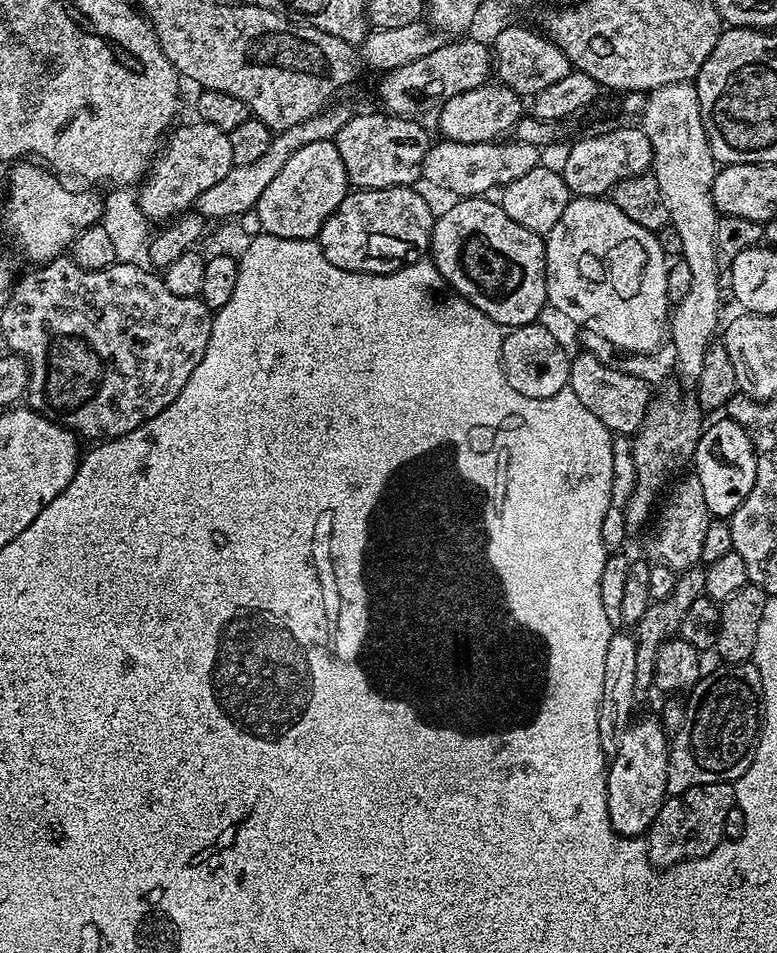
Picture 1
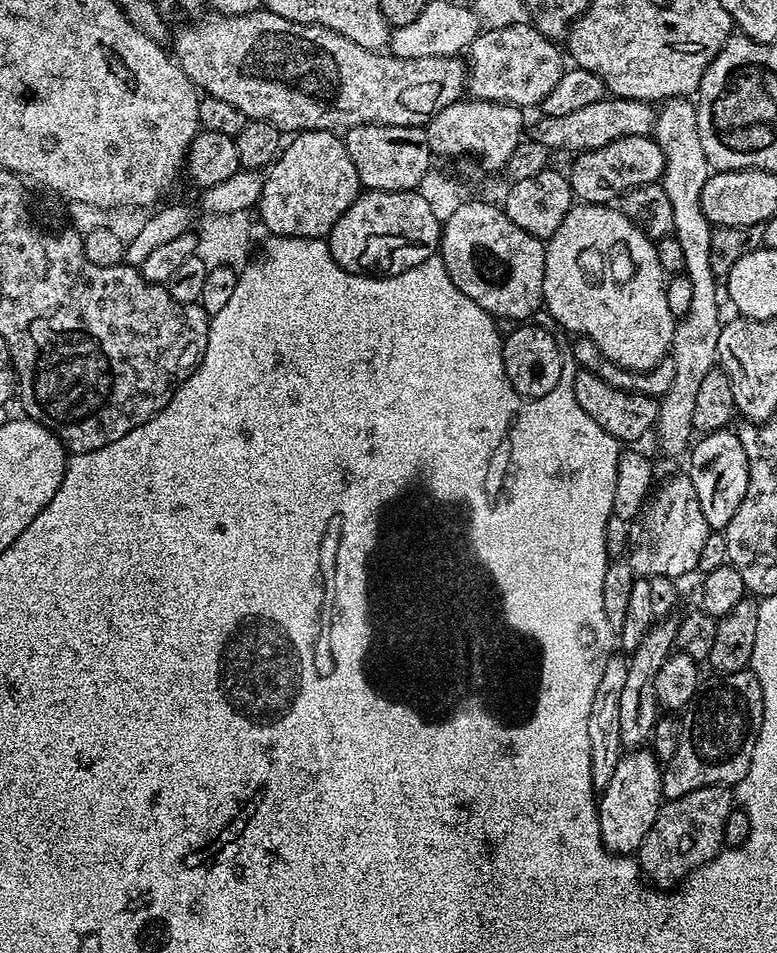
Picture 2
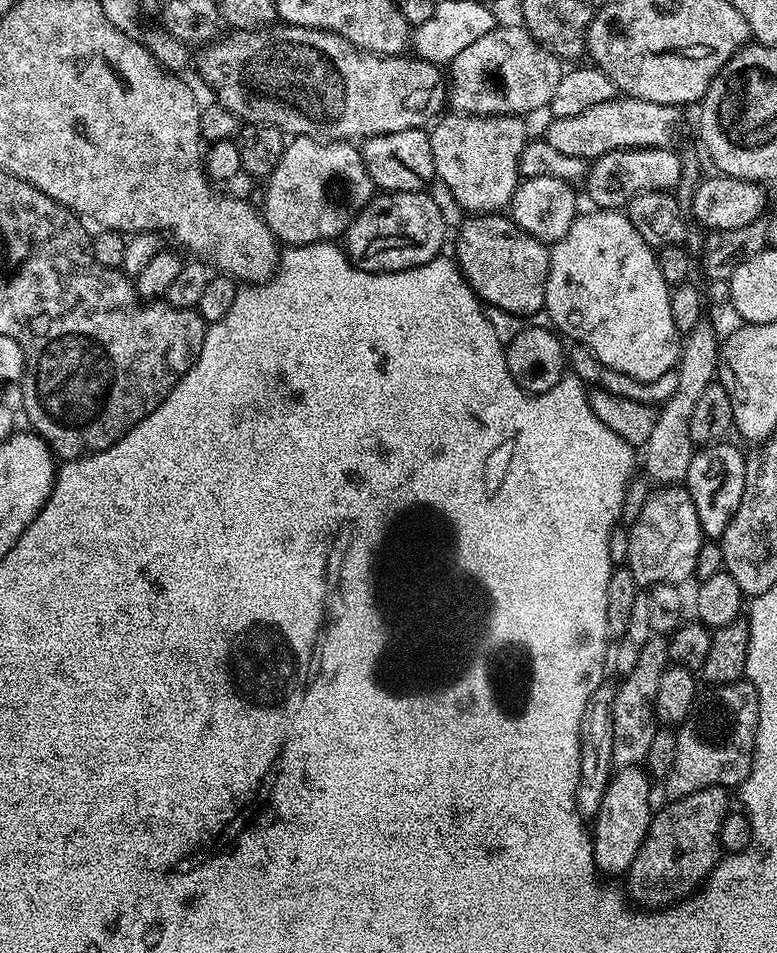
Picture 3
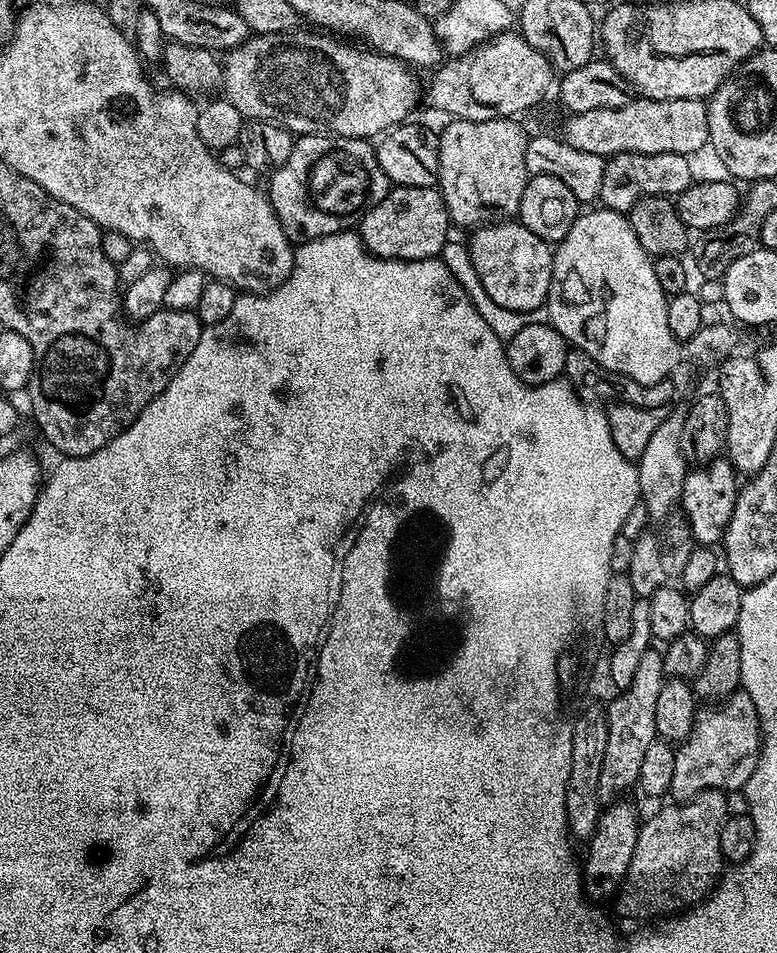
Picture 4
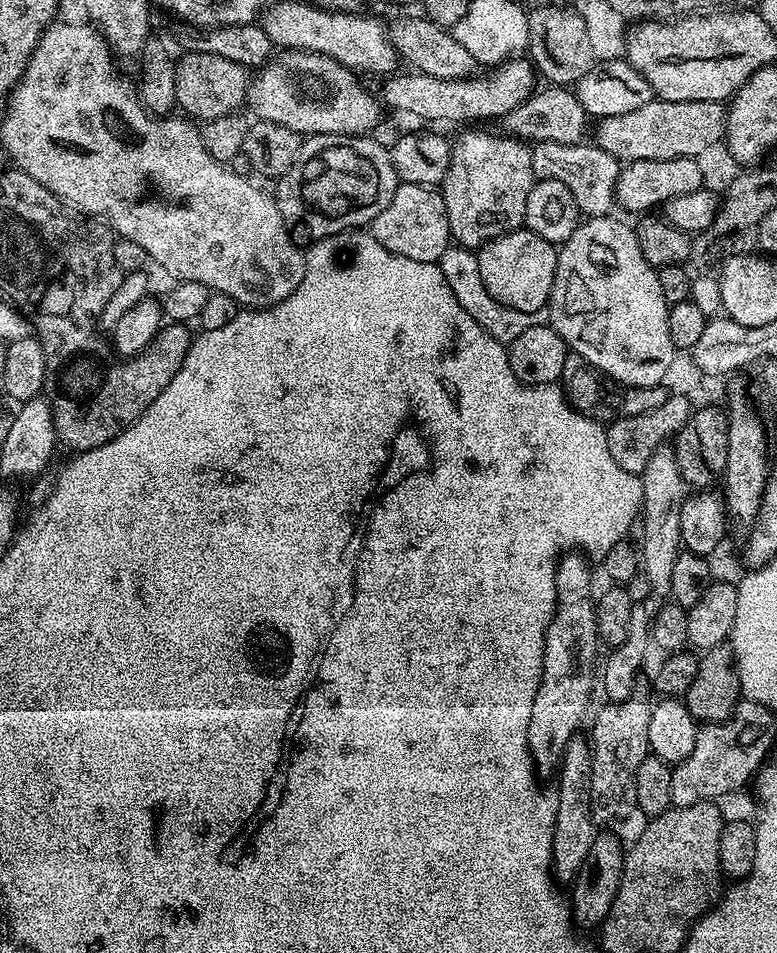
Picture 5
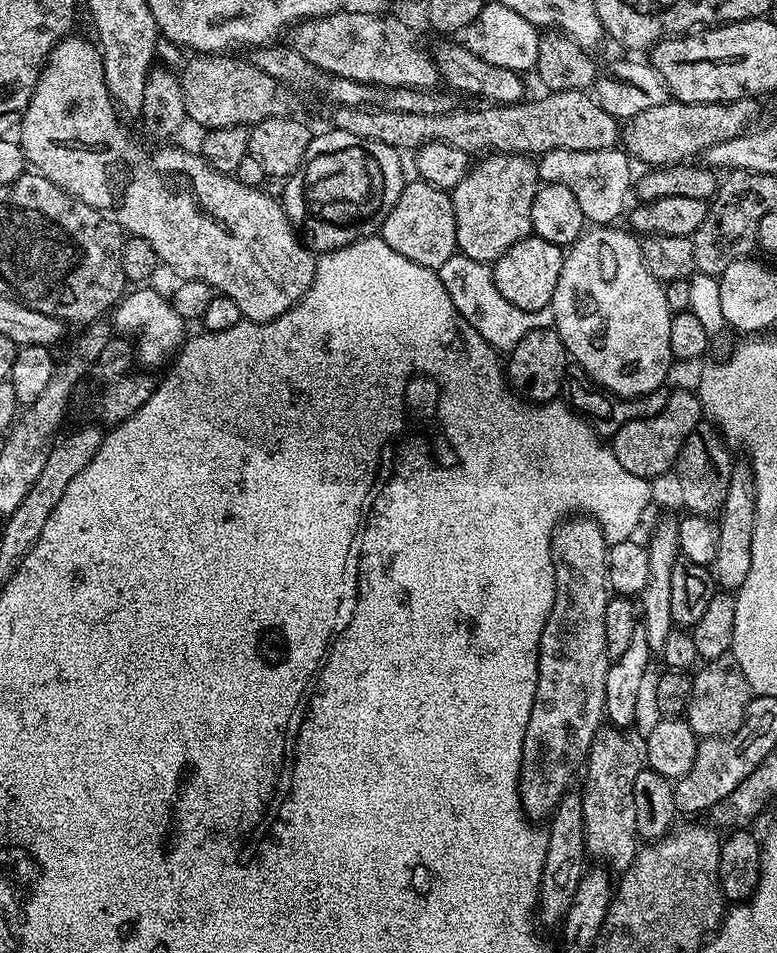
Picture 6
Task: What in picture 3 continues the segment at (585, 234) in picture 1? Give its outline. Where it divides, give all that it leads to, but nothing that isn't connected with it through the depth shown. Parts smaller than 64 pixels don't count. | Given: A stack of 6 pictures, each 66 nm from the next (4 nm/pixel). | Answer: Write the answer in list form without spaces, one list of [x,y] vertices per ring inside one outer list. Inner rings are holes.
[[[591,211],[586,213],[585,216],[584,213],[577,215],[576,221],[570,226],[570,230],[566,230],[564,237],[558,243],[551,245],[550,255],[548,257],[548,277],[546,278],[546,286],[544,287],[544,308],[546,309],[546,313],[548,312],[549,318],[553,320],[551,323],[565,337],[568,335],[570,339],[576,340],[572,342],[590,349],[610,370],[621,372],[635,380],[650,382],[654,378],[660,378],[662,374],[673,371],[676,365],[680,363],[682,340],[674,326],[674,318],[670,318],[670,285],[662,278],[662,274],[658,270],[656,252],[649,248],[646,242],[642,242],[638,230],[634,230],[634,226],[629,222],[627,215],[623,211]]]

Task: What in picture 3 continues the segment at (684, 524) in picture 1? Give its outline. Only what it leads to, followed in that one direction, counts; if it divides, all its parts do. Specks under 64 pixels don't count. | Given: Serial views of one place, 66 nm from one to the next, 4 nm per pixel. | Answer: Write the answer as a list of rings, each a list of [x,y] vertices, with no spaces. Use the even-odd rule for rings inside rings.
[[[667,485],[653,491],[643,505],[638,520],[629,525],[628,538],[624,551],[627,554],[626,567],[634,575],[637,587],[649,588],[656,584],[674,584],[677,586],[695,575],[698,554],[704,543],[701,523],[698,520],[697,507],[690,498],[687,487],[683,485]]]

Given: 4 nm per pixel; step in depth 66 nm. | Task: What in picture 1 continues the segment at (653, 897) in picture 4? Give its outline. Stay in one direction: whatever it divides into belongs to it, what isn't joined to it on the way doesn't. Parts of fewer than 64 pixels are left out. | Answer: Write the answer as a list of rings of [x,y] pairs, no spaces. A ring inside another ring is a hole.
[[[731,783],[699,784],[677,796],[668,796],[658,810],[658,818],[648,828],[646,843],[648,845],[648,859],[663,870],[673,864],[680,864],[684,860],[696,860],[700,856],[710,854],[725,839],[724,827],[726,814],[737,803],[738,792]]]

